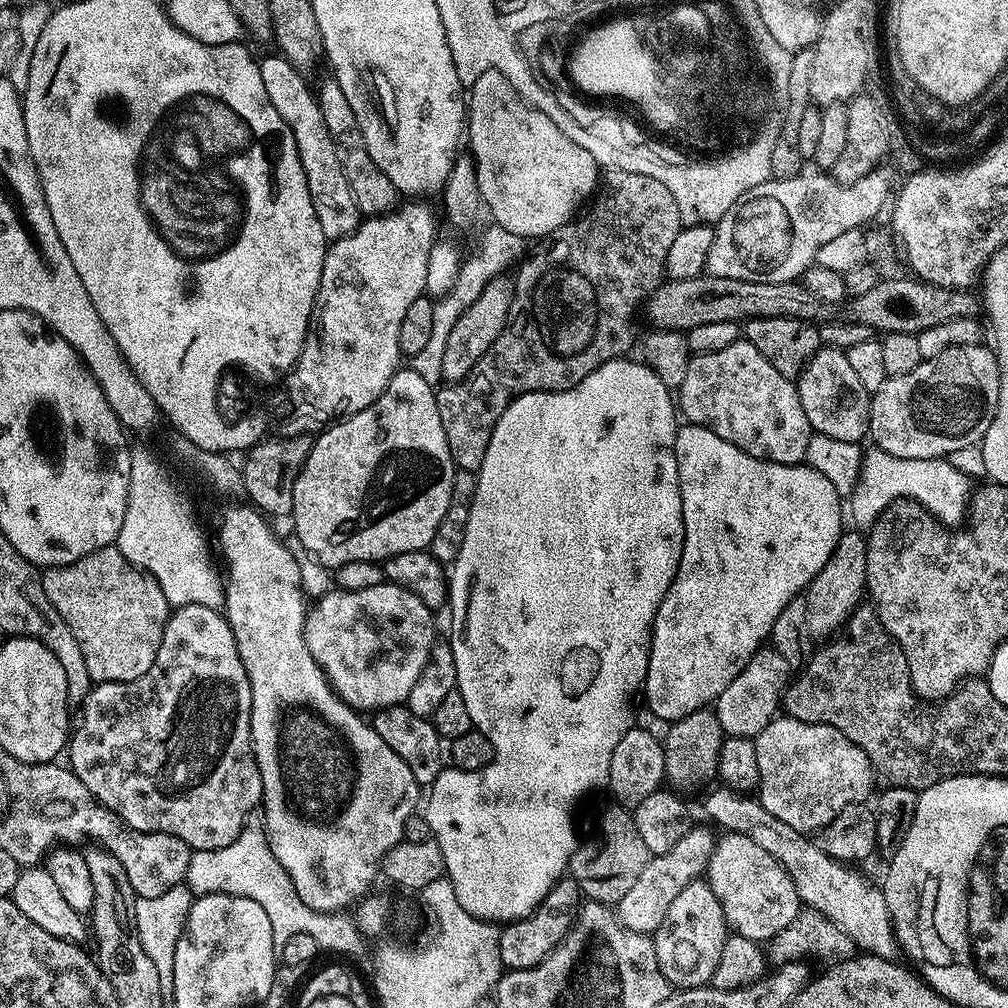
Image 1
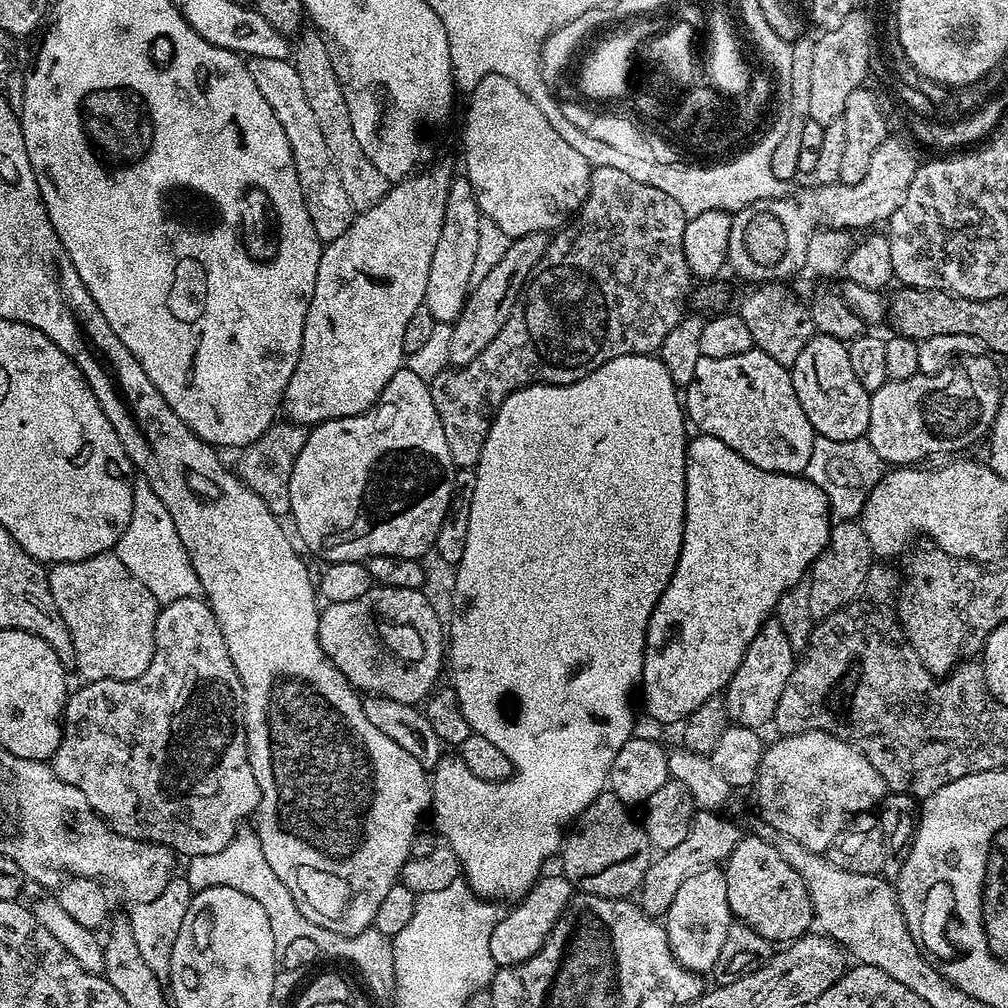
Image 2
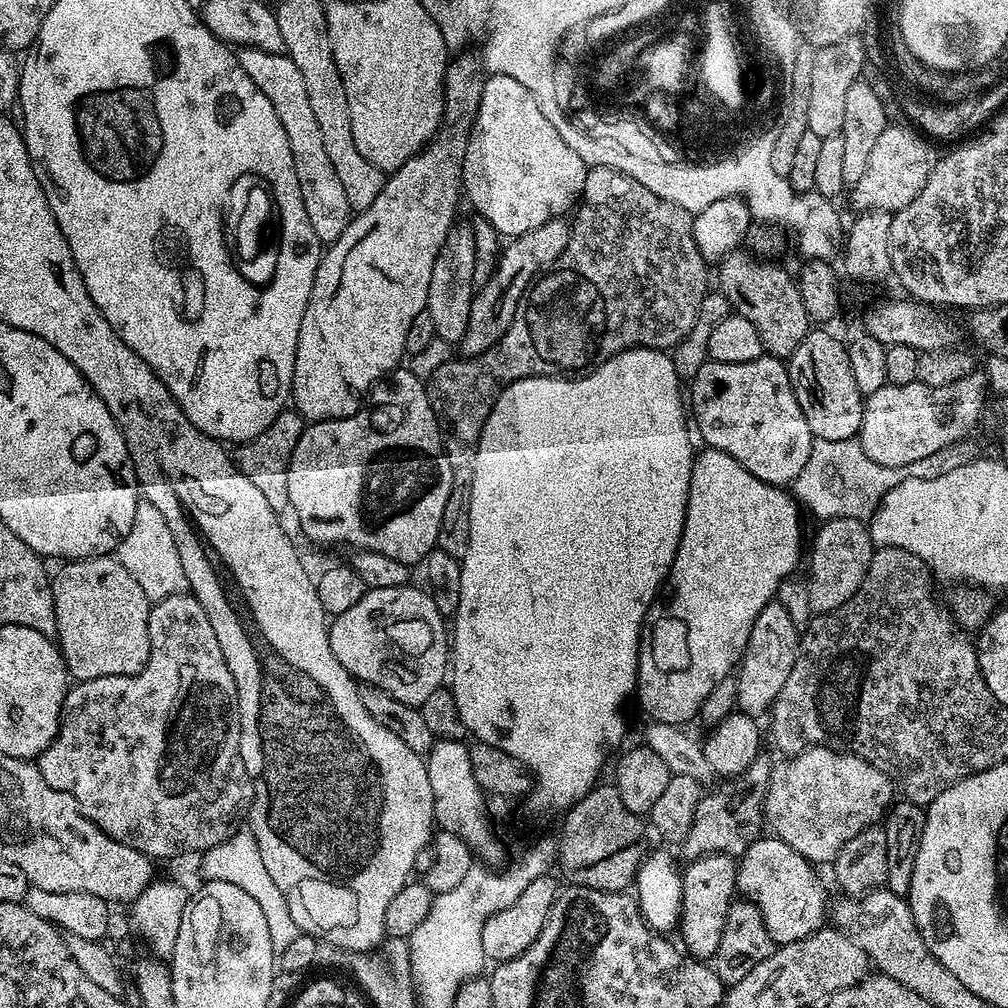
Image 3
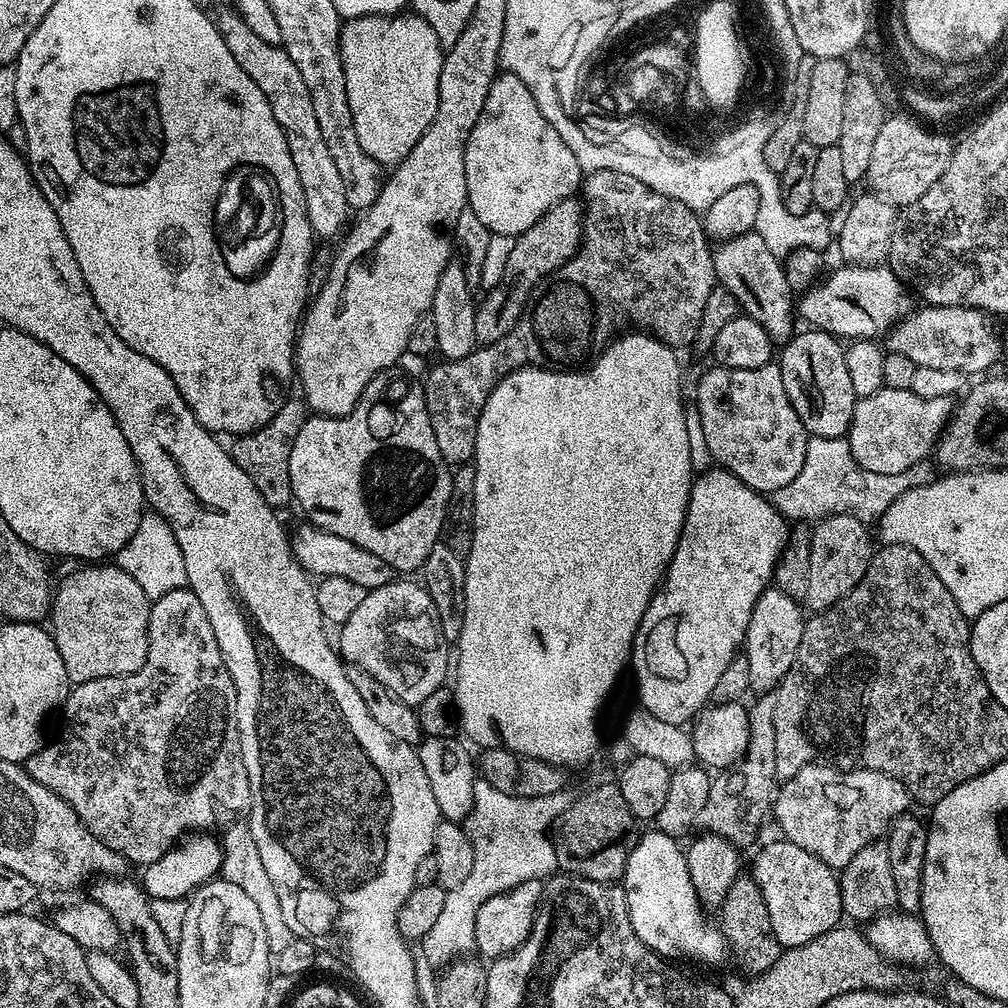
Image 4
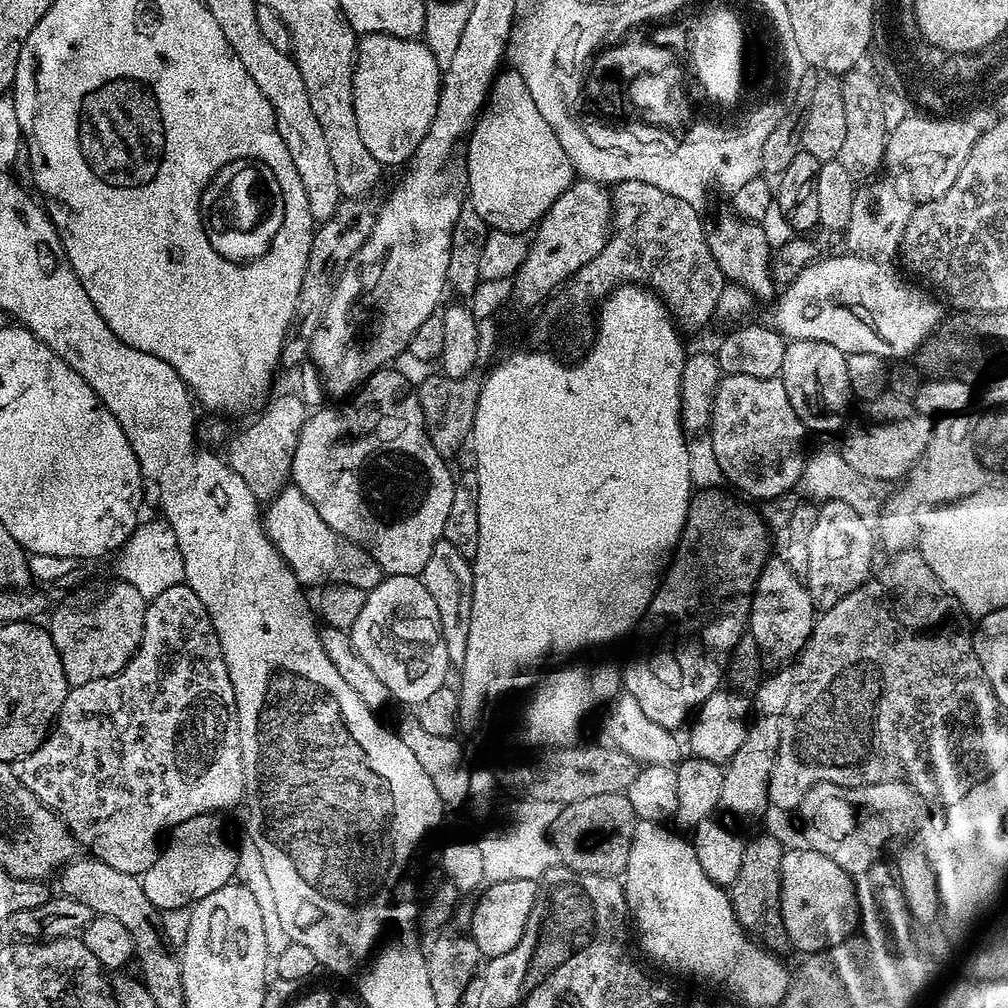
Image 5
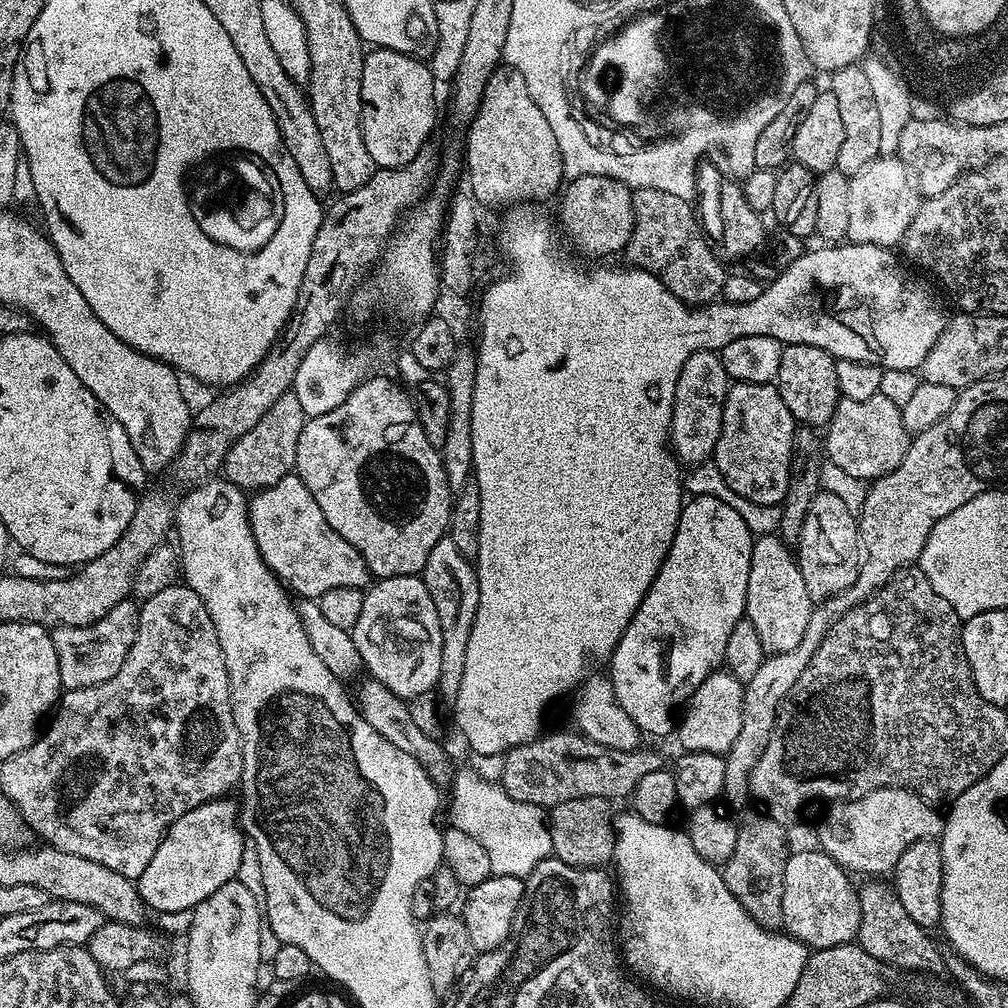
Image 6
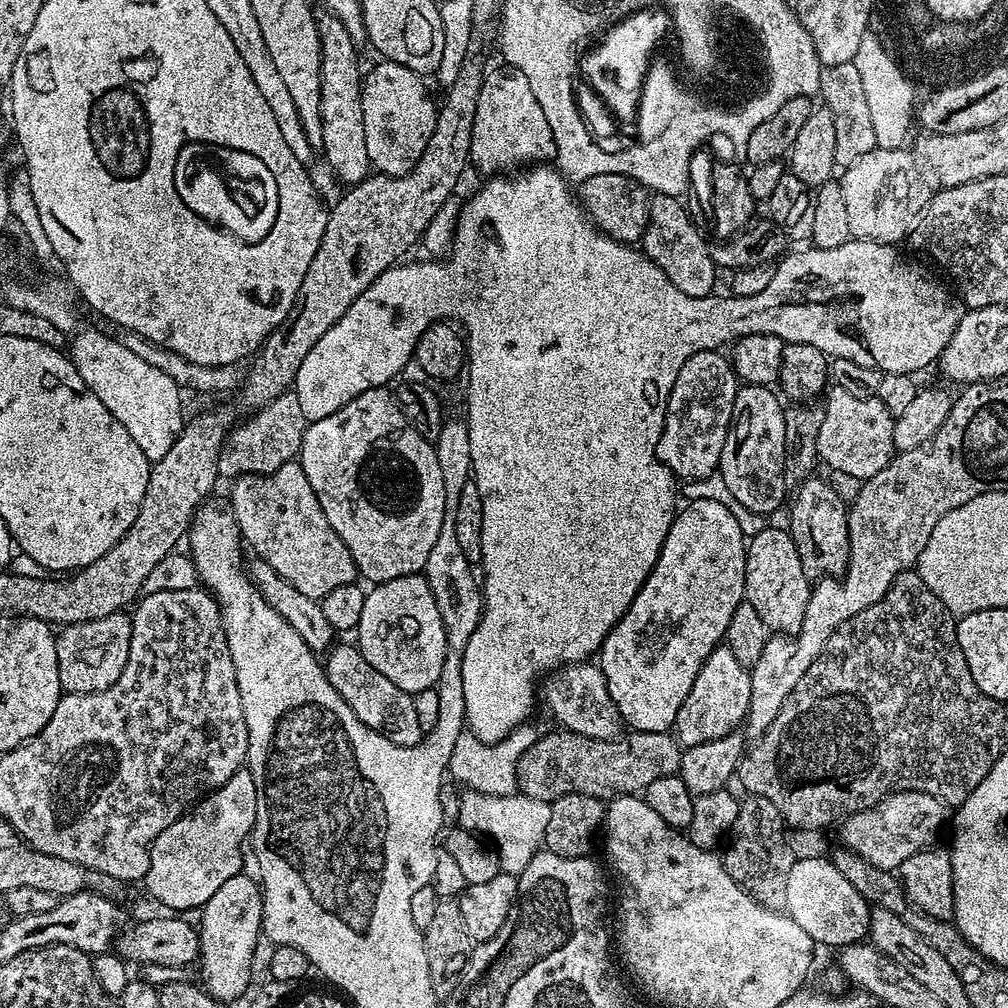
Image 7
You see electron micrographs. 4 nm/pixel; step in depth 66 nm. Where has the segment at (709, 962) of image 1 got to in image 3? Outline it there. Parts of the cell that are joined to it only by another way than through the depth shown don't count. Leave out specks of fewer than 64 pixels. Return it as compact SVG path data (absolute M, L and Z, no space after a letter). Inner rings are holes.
M710 854L700 856L696 860L687 861L682 868L682 927L680 936L684 939L683 947L687 955L707 961L715 957L718 942L722 938L722 930L726 926L726 914L734 897L736 887L737 861L726 854Z

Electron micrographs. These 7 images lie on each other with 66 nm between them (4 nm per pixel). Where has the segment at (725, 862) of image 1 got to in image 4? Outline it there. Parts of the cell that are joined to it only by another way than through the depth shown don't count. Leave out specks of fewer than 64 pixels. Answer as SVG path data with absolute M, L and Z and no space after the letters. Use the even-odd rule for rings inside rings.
M776 838L756 856L750 868L750 874L758 882L762 890L762 898L766 898L766 910L770 910L770 926L774 926L774 938L778 938L781 949L802 946L806 942L814 942L822 934L837 927L844 916L842 894L840 893L840 877L826 862L814 858L802 846L794 846L789 840Z

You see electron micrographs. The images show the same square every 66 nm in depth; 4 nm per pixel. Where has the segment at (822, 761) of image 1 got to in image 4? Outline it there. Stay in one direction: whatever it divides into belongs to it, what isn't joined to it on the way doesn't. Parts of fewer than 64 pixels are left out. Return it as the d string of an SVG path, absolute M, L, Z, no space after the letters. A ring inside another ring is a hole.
M817 762L802 766L798 774L779 785L770 816L773 821L776 819L783 839L839 870L862 846L887 837L891 824L909 811L908 804L908 787L898 778L890 778L890 774L855 766L845 770Z

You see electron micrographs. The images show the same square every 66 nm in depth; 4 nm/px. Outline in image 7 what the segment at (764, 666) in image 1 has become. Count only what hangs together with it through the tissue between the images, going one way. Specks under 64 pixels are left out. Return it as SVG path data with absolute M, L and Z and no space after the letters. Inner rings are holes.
M767 526L761 533L754 534L746 544L746 570L744 571L744 595L746 603L758 610L762 622L776 634L795 634L802 626L802 618L806 614L806 602L812 593L812 584L802 566L802 558L798 558L798 546L794 546L794 538L787 527Z

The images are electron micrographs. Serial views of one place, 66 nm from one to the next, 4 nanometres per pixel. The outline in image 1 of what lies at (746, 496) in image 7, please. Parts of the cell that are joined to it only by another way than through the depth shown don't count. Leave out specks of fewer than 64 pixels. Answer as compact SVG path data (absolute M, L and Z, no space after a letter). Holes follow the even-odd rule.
M743 338L723 350L693 355L686 366L686 378L682 378L682 386L678 389L678 408L687 423L706 426L706 430L714 430L718 438L738 446L738 450L754 458L779 464L801 463L813 434L806 410L802 410L795 383L789 377L778 374L778 370L774 370L774 366L770 366L770 362L758 354L756 347Z

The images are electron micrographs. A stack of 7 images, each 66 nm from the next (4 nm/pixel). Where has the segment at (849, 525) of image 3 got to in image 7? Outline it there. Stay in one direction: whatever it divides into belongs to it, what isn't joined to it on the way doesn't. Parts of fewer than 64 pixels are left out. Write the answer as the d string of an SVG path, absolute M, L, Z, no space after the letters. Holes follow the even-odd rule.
M813 474L795 489L792 500L792 517L786 527L798 546L804 571L812 578L839 578L848 568L848 510L849 505L839 497L827 479L819 480Z

